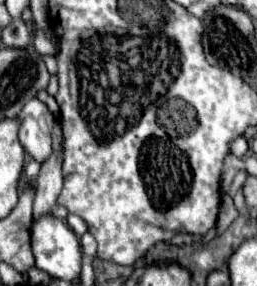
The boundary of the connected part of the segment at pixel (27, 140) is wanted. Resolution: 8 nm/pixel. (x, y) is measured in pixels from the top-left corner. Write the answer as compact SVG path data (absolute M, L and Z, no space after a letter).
M33 97L29 103L25 103L19 119L21 119L21 129L19 129L21 145L25 147L27 155L33 161L43 163L45 157L53 153L51 129L53 129L55 117L49 113L45 103Z

